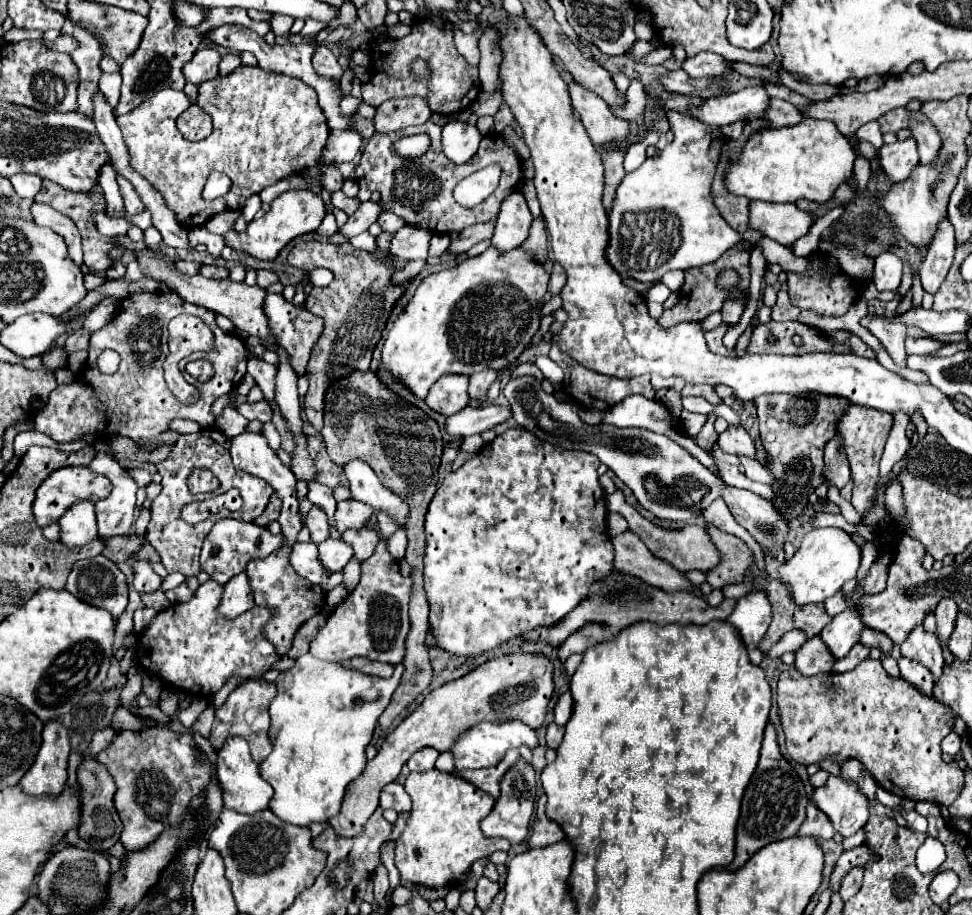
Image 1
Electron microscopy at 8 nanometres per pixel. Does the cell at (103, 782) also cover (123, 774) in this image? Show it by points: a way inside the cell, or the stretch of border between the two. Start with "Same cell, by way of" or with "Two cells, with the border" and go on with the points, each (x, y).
Two cells, with the border (96, 755), (97, 761), (102, 762), (102, 764), (105, 764), (105, 767), (108, 767), (108, 772), (116, 783), (117, 790), (114, 806), (120, 818)

